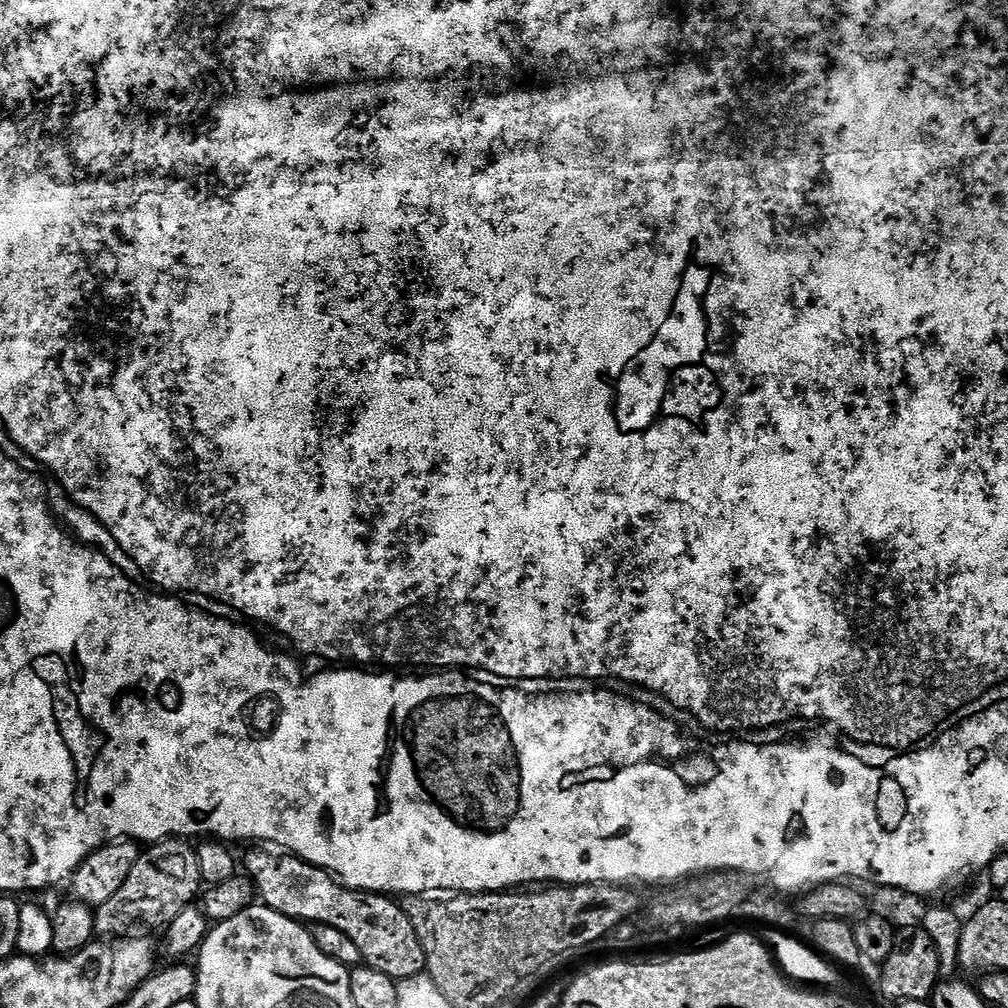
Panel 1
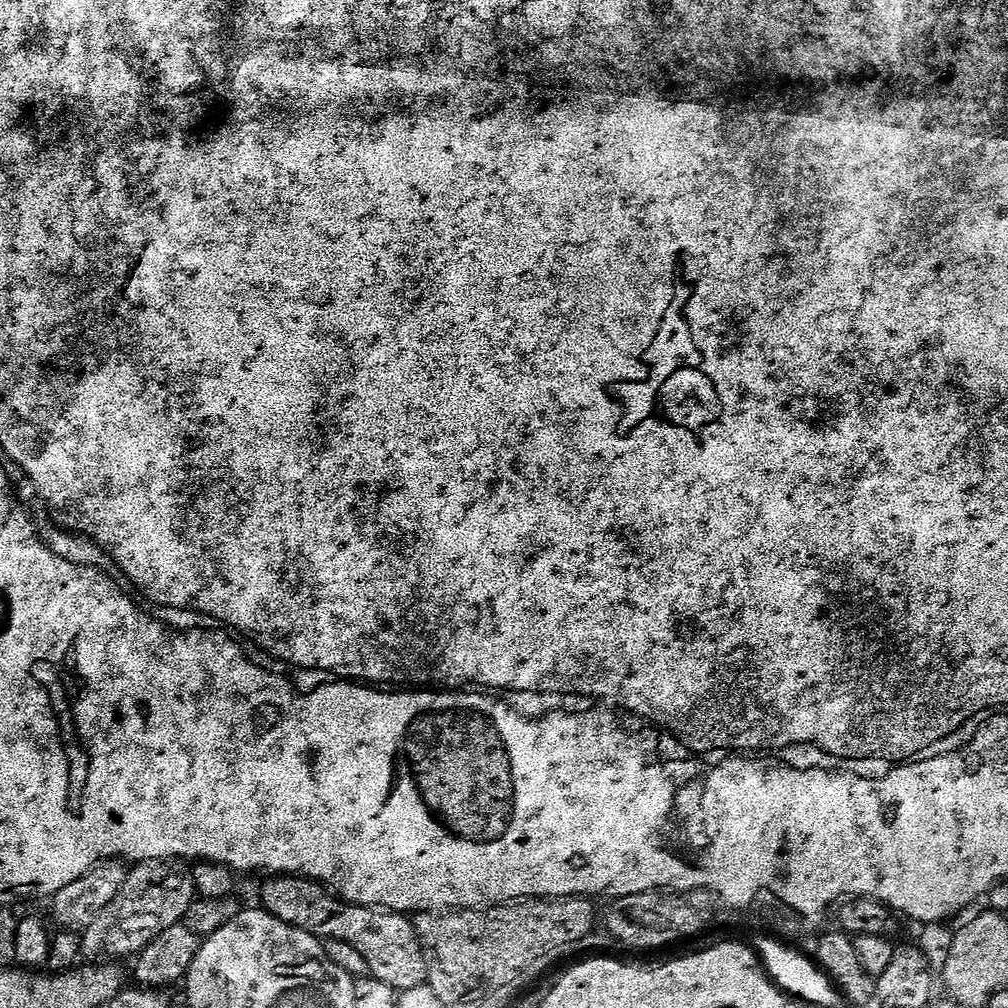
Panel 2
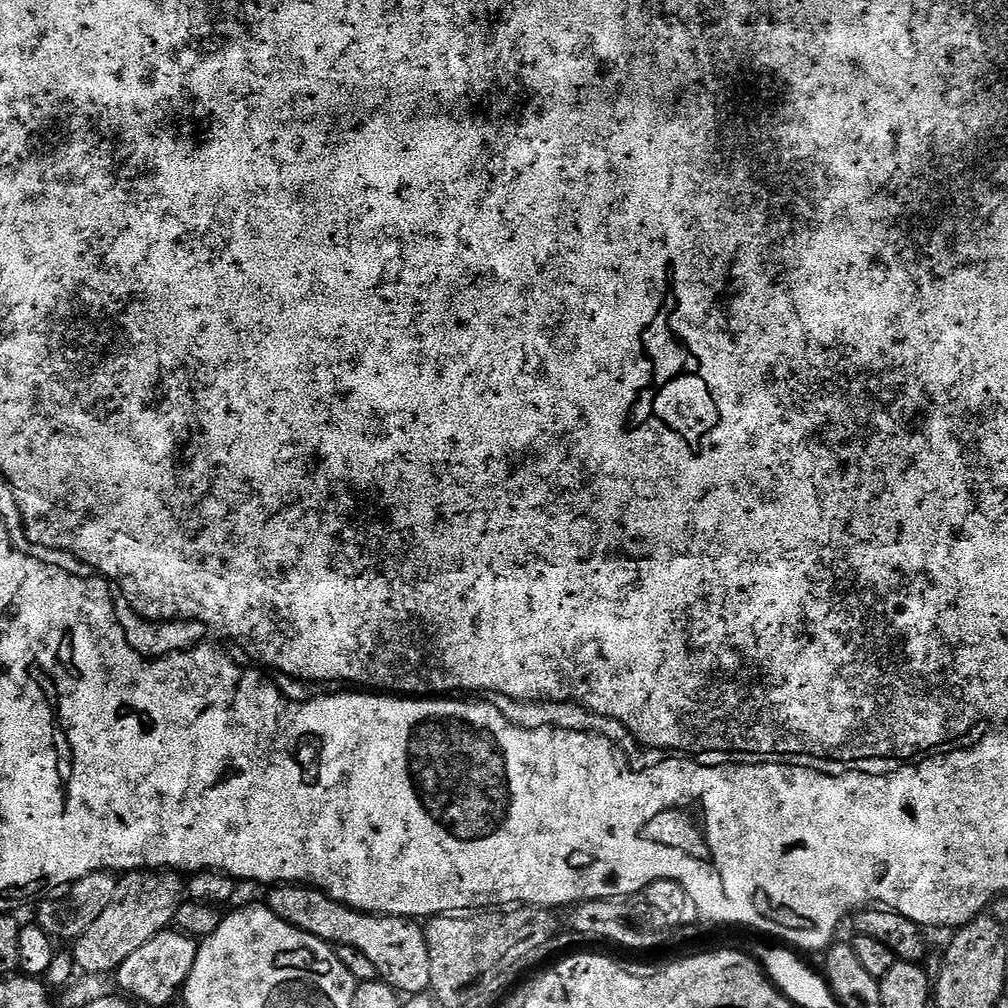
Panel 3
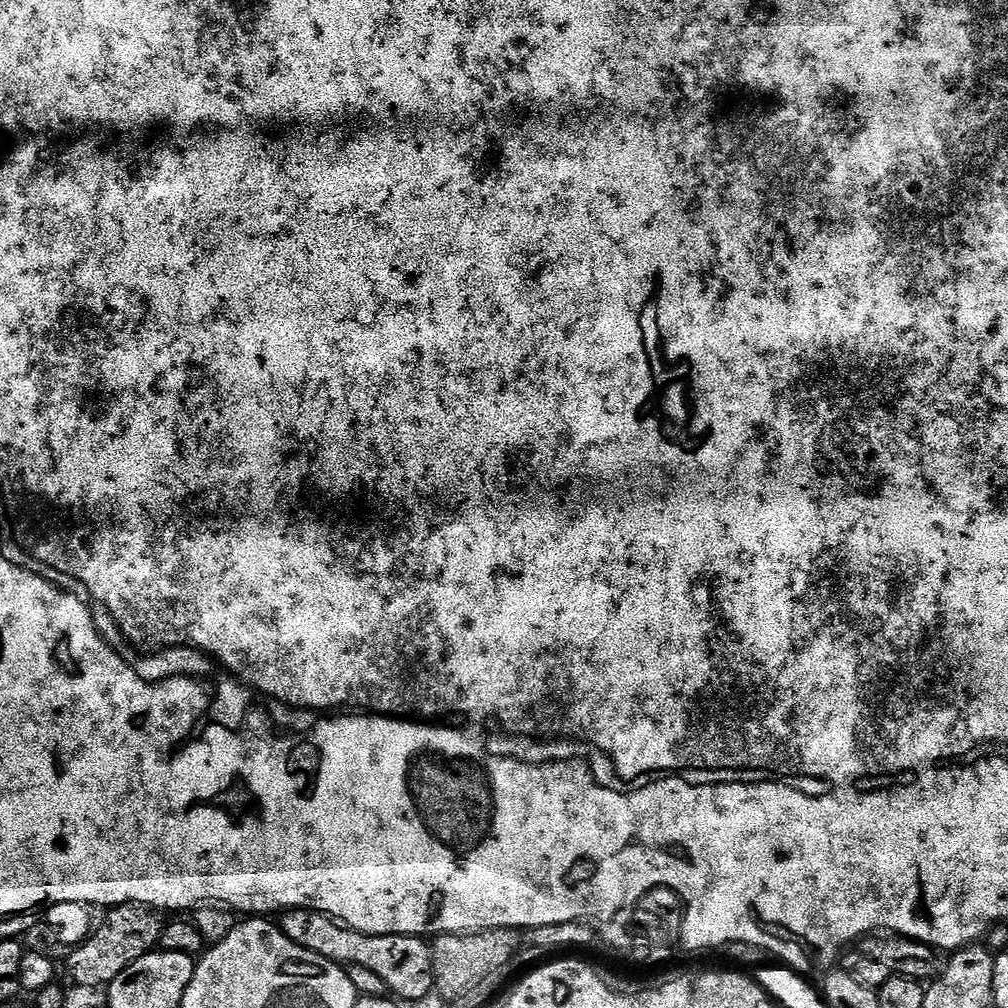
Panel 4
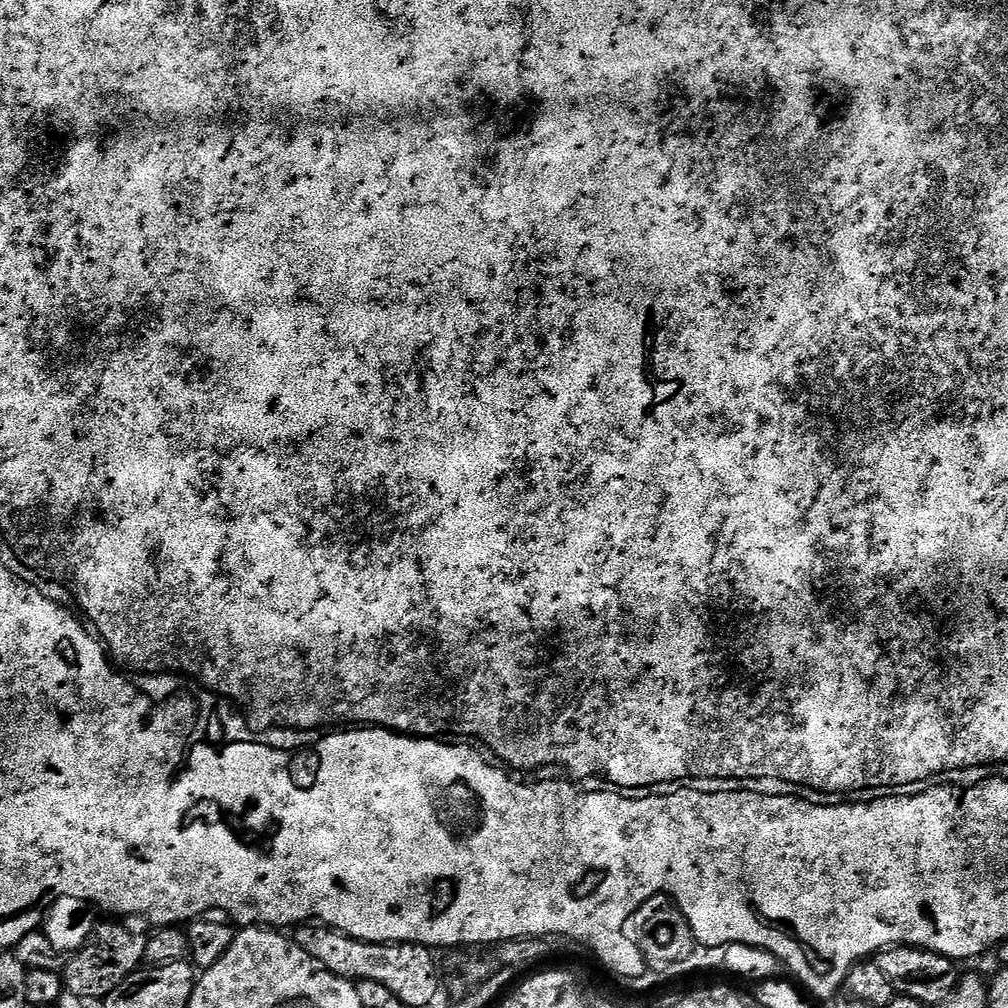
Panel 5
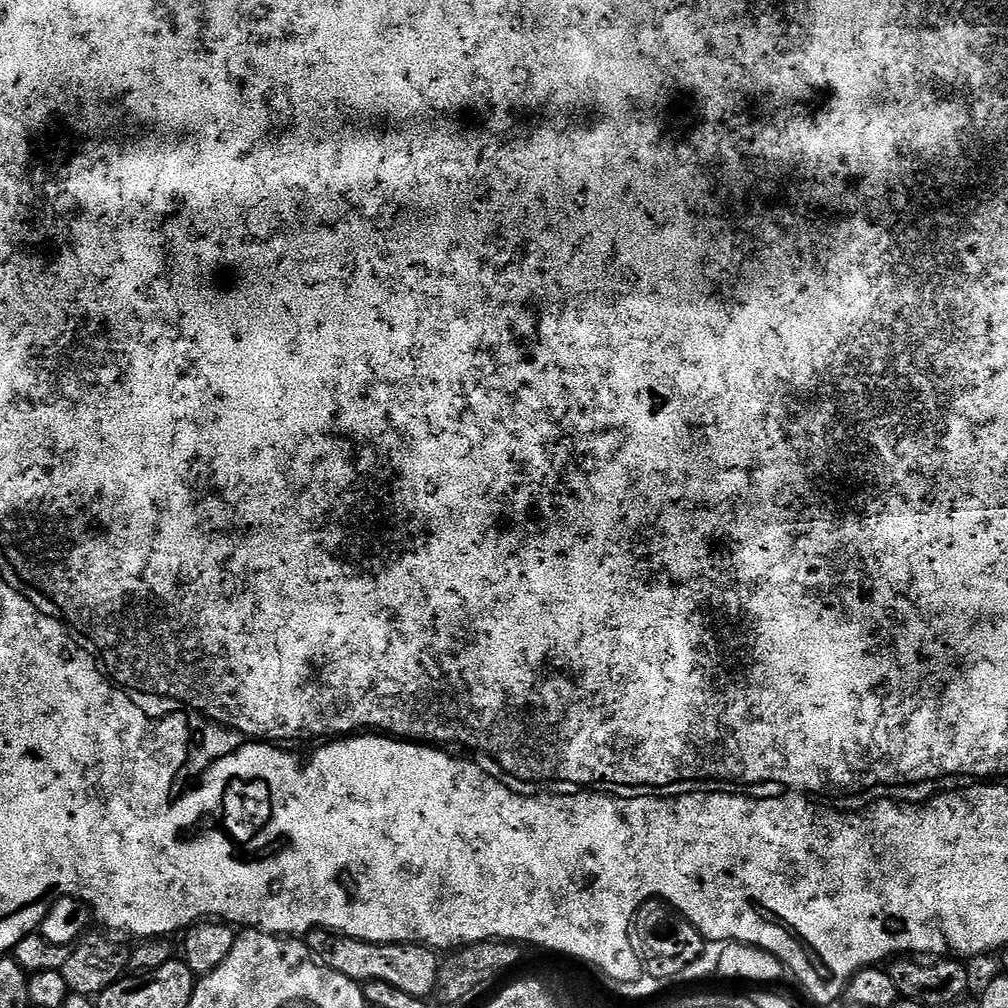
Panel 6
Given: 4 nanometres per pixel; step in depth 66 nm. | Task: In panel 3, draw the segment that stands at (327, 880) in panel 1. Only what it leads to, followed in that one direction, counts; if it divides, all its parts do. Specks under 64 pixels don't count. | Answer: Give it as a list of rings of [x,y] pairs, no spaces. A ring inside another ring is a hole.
[[[276,886],[269,892],[272,893],[266,899],[266,906],[278,918],[333,946],[344,945],[361,951],[376,967],[377,977],[397,992],[413,997],[431,989],[430,950],[426,950],[424,929],[419,923],[403,916],[358,912],[311,886]]]

